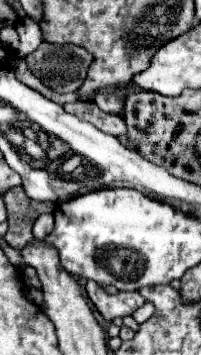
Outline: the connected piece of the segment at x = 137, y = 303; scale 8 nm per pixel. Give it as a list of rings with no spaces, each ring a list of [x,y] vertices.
[[[88,282],[86,284],[86,292],[88,292],[88,298],[92,300],[92,304],[96,306],[96,310],[108,322],[112,322],[118,316],[120,318],[130,316],[136,308],[140,308],[146,302],[138,292],[116,292],[116,294],[108,294],[96,282]]]

